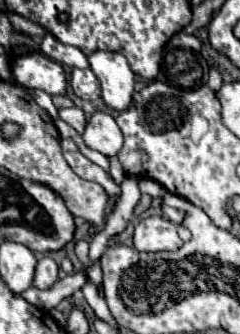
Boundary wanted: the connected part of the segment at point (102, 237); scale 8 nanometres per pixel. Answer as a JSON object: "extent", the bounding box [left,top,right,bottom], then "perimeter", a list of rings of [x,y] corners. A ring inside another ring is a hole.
{"extent":[89,178,141,264],"perimeter":[[[125,178],[121,184],[121,194],[117,196],[113,210],[107,216],[105,228],[101,232],[97,232],[91,242],[91,250],[89,250],[91,264],[99,262],[99,258],[103,256],[103,250],[107,250],[107,246],[109,246],[109,240],[127,228],[127,224],[133,218],[133,210],[139,204],[139,198],[141,198],[141,190],[137,186],[137,180]]]}

